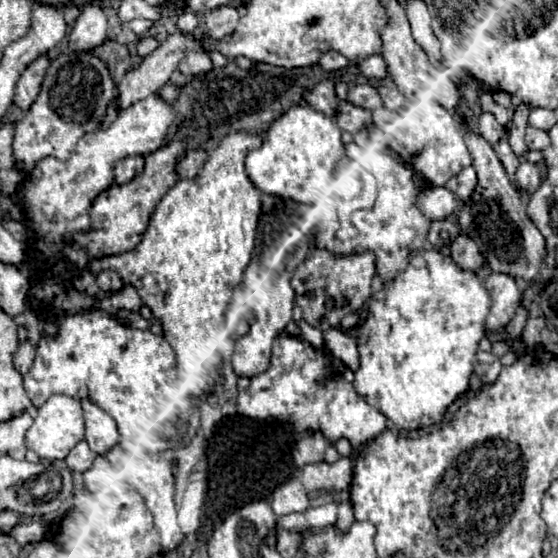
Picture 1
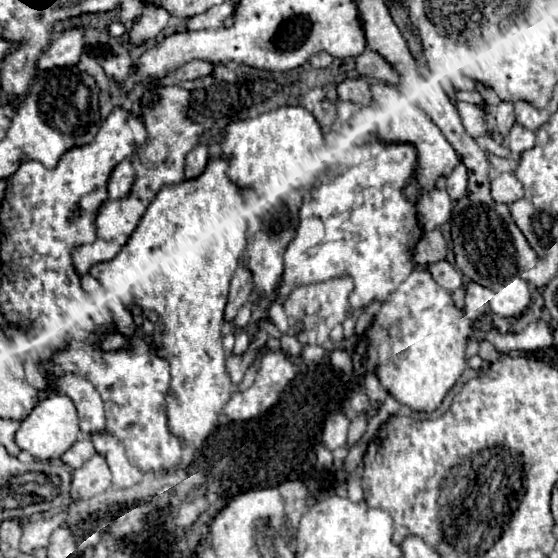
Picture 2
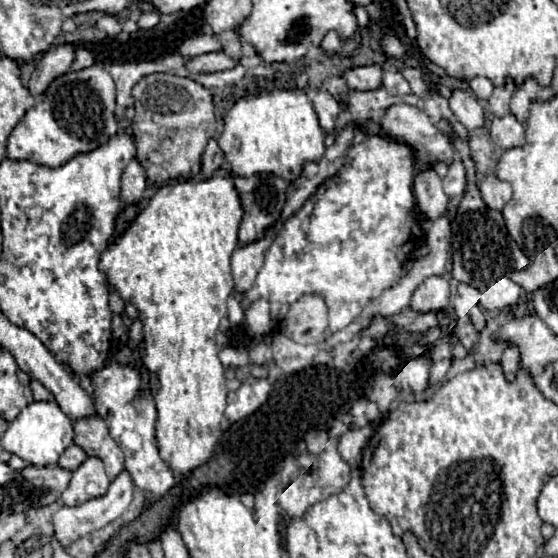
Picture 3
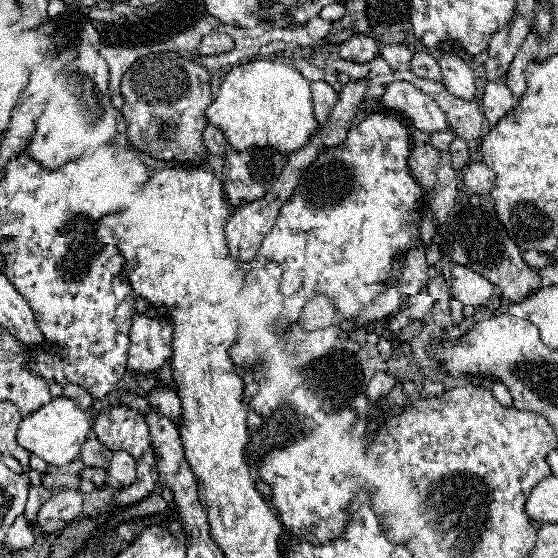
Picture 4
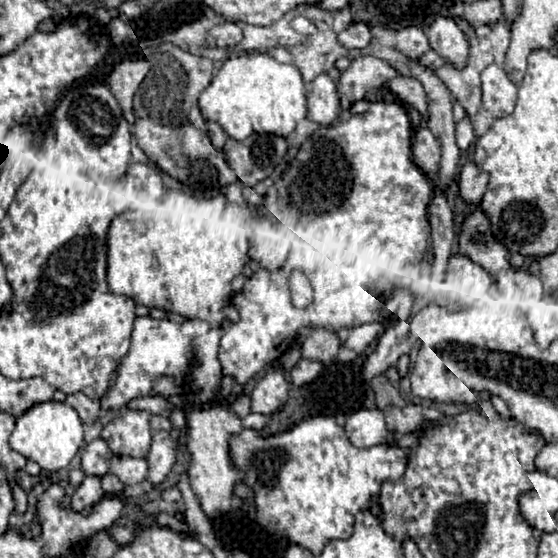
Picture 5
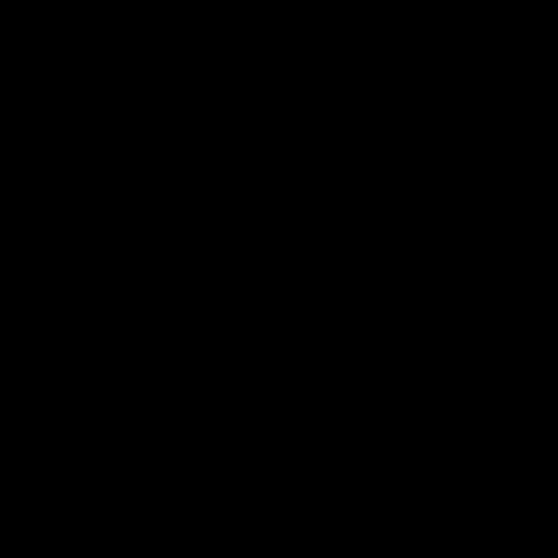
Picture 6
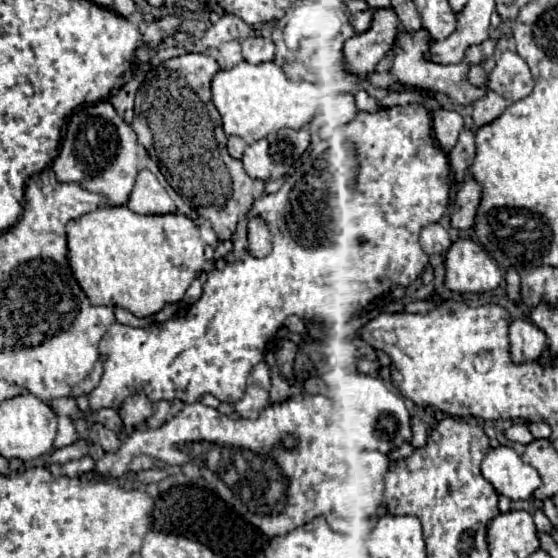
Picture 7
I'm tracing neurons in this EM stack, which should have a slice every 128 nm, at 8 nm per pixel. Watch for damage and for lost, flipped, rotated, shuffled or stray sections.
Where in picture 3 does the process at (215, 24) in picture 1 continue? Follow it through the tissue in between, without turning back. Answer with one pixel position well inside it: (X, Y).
(231, 4)

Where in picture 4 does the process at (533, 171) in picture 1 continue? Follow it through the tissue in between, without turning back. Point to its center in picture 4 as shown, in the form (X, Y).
(479, 179)

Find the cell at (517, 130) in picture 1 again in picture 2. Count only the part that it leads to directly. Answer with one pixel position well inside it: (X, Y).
(506, 112)

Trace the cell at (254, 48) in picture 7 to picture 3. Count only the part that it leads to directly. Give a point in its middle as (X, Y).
(213, 62)

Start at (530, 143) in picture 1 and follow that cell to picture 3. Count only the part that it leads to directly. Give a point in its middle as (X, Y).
(507, 132)

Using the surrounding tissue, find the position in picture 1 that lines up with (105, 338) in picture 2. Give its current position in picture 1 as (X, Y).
(107, 339)

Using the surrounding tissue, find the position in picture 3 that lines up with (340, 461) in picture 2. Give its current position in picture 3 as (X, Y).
(333, 463)

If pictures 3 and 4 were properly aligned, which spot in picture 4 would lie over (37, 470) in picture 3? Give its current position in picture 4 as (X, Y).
(61, 468)

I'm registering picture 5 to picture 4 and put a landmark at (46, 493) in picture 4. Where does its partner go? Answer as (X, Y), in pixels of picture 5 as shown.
(47, 496)

